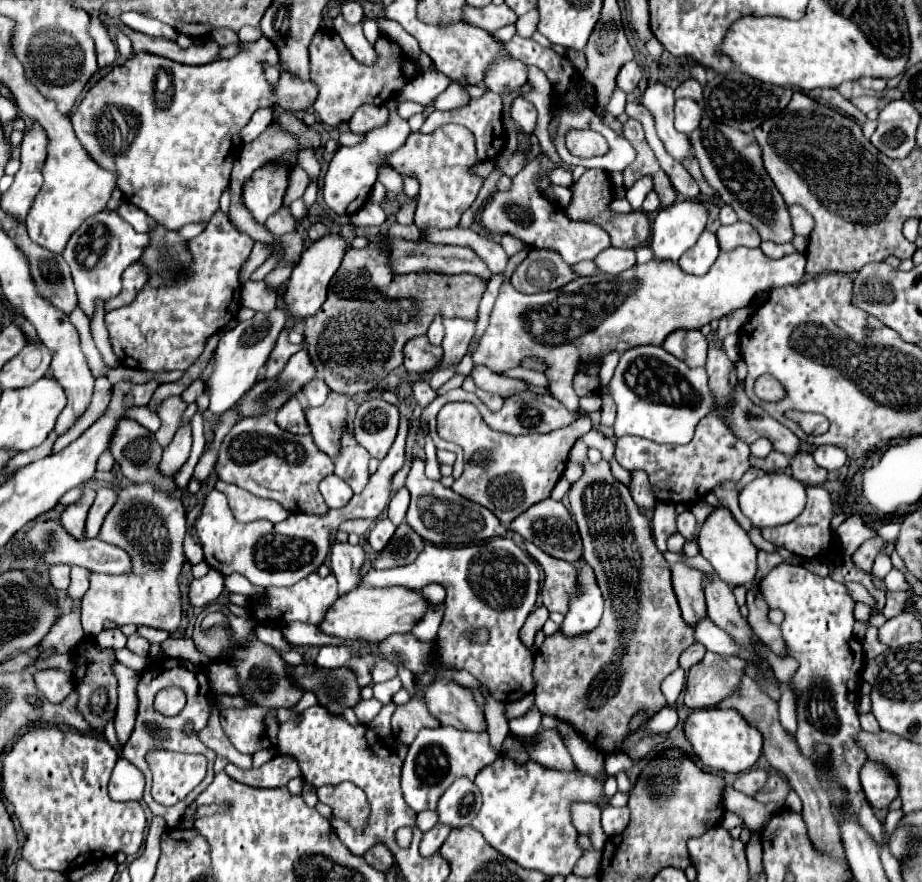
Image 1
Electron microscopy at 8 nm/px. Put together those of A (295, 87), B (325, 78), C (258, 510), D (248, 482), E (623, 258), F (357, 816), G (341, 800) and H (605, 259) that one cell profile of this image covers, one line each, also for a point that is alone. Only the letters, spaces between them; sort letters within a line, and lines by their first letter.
A
B
C
D
E H
F G

